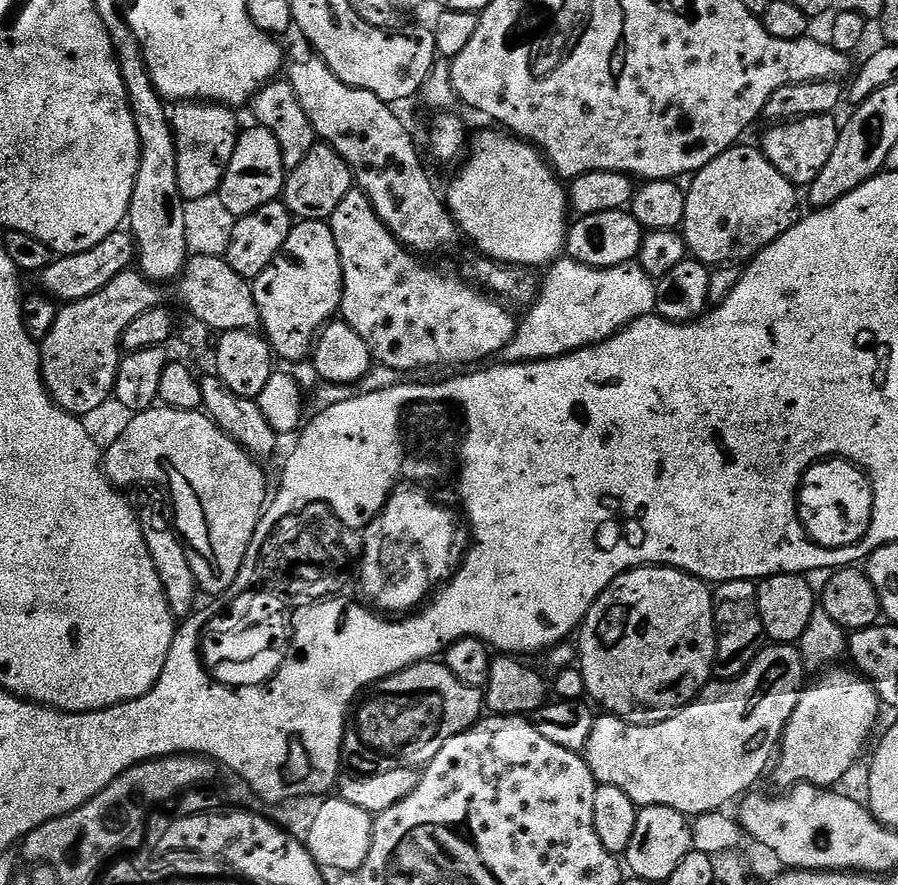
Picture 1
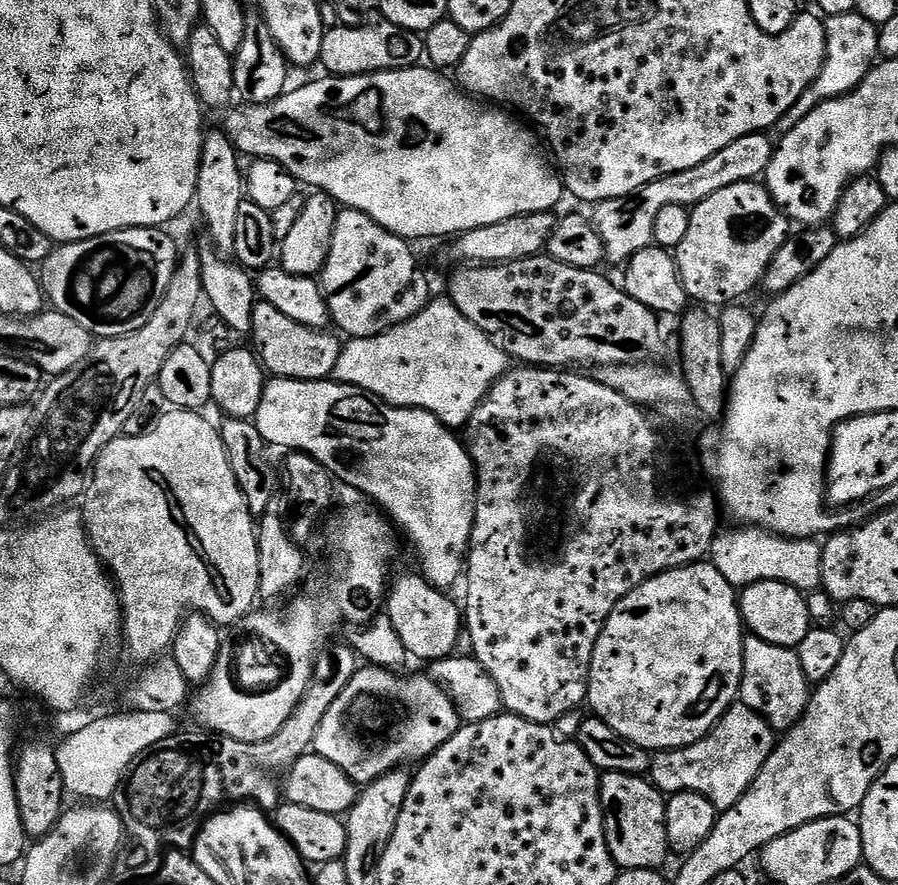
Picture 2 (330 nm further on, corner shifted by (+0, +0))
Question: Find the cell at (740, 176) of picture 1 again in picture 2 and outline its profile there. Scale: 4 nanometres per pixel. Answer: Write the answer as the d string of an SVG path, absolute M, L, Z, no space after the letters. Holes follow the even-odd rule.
M738 182L710 194L691 209L690 230L674 249L676 265L689 301L727 306L743 301L752 287L759 285L768 264L790 235L790 221L781 212L763 183Z

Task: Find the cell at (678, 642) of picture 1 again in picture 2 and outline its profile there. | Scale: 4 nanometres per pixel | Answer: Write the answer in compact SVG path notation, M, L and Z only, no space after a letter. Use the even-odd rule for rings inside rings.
M711 562L687 564L685 568L675 568L669 572L658 574L654 578L645 580L632 593L618 602L618 606L605 622L602 634L594 646L594 658L590 662L588 671L588 699L587 707L592 707L595 719L606 722L610 730L622 734L634 746L647 748L649 753L668 752L672 748L685 748L698 742L709 730L724 717L724 711L737 703L740 694L740 679L742 678L742 650L746 629L740 618L737 589L732 587Z

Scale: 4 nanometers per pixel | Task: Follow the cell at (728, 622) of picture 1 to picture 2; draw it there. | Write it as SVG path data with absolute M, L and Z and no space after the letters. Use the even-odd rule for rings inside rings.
M751 634L745 635L742 650L742 678L739 703L754 710L774 730L787 730L802 718L808 705L810 685L802 670L800 653L786 646L774 646Z

